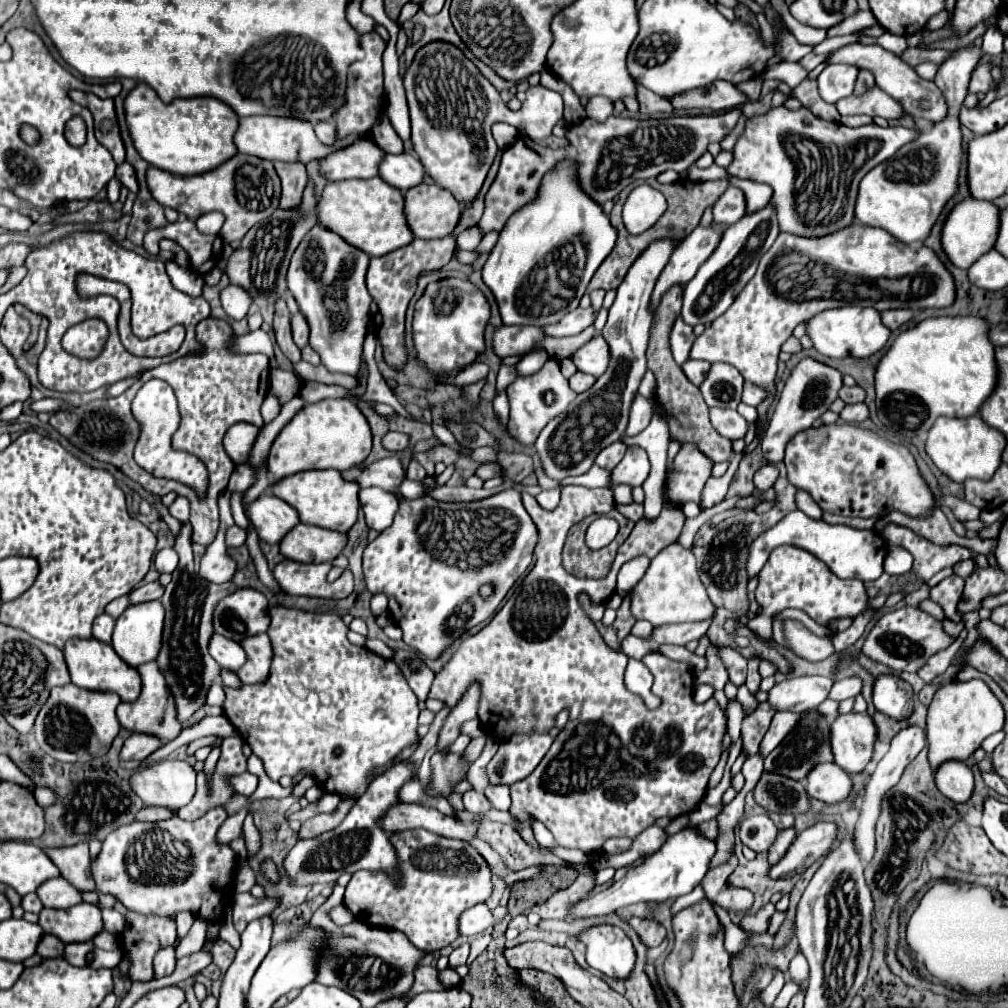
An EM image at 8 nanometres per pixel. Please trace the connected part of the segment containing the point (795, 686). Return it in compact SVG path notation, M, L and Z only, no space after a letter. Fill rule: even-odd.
M802 676L802 678L788 678L776 684L768 692L768 702L776 710L788 712L804 712L808 708L816 708L820 702L828 698L832 688L832 680L824 676Z

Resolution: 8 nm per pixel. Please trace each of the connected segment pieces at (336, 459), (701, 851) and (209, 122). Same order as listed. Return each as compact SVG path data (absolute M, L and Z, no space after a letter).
M320 400L316 404L306 404L276 436L268 456L268 472L272 482L276 482L302 470L348 470L362 464L370 448L370 426L352 400Z
M694 828L680 830L678 834L668 836L664 846L654 856L648 856L642 864L628 868L624 878L618 880L614 886L572 906L572 910L566 918L574 920L578 916L602 916L602 914L610 914L622 906L628 906L628 904L662 902L668 898L674 900L678 896L690 894L702 882L714 854L716 854L716 844L712 840L698 836L698 832Z
M136 84L124 100L124 112L136 152L150 166L158 166L160 170L182 176L202 174L218 168L236 154L232 136L238 128L238 116L216 98L174 100L172 104L164 104L148 84Z

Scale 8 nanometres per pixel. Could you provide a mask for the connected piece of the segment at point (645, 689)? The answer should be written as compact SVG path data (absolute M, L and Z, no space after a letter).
M630 660L624 676L624 684L630 692L636 692L638 696L644 696L650 692L652 686L652 674L640 660Z

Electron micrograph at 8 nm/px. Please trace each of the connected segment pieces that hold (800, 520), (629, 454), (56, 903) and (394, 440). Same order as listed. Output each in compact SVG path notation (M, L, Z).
M794 510L794 512L786 514L776 526L762 532L762 536L758 536L758 540L754 540L754 544L750 544L750 556L746 560L748 578L758 576L758 572L764 568L770 552L782 544L792 544L792 546L812 552L816 558L820 558L824 564L828 564L828 568L838 578L858 578L858 580L866 582L866 580L880 578L884 572L882 564L884 564L884 556L886 556L886 544L876 530L856 530L850 526L832 526L832 524L826 524L824 520L812 520L804 512Z
M630 446L626 450L626 456L622 458L622 462L612 470L612 482L642 486L648 474L650 474L650 462L648 462L646 452L642 448Z
M58 876L54 880L46 880L46 884L42 884L42 888L38 888L36 894L42 900L44 908L66 910L66 908L82 902L80 892L74 890L72 884L68 884L62 876Z
M388 432L388 434L384 434L384 438L382 438L382 446L384 446L384 450L388 450L388 452L404 450L404 448L408 446L408 436L406 436L406 434L400 434L400 432Z

